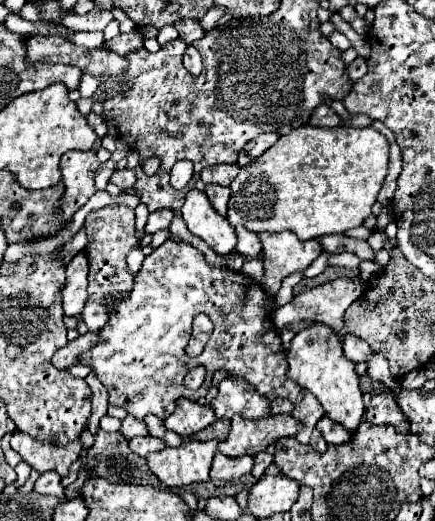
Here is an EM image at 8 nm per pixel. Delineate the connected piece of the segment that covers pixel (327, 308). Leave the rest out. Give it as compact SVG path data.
M338 277L334 281L328 281L328 283L320 285L320 287L314 287L310 291L306 291L306 293L296 295L288 305L278 307L274 311L272 319L274 319L274 325L278 329L282 329L282 327L286 327L290 323L298 323L298 321L320 321L320 323L330 325L334 331L340 331L340 335L346 335L346 331L344 331L344 311L356 299L360 299L362 293L364 293L364 283L360 281L360 277L352 277L352 279Z

